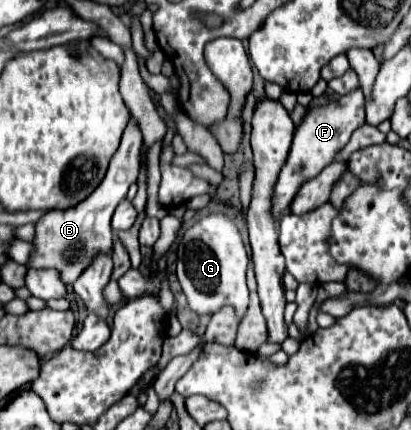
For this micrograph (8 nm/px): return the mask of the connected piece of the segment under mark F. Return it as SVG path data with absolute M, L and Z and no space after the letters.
M360 86L356 90L352 90L350 94L342 96L338 102L330 102L326 106L318 106L308 112L308 116L304 118L300 128L294 132L290 156L278 176L278 184L274 190L274 208L272 208L276 220L288 208L288 204L292 202L300 184L318 176L322 172L322 168L334 160L336 152L346 146L352 132L362 124L364 124L364 94L362 94Z

